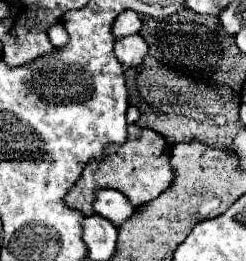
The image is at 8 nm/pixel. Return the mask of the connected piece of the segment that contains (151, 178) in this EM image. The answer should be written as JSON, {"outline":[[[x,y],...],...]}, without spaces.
{"outline":[[[136,124],[128,126],[128,140],[124,144],[108,144],[104,150],[104,156],[98,160],[92,160],[86,164],[80,180],[74,184],[74,188],[66,194],[66,204],[70,208],[82,210],[86,216],[96,214],[94,200],[98,190],[110,188],[122,192],[134,208],[150,202],[156,198],[162,190],[166,190],[172,182],[172,170],[170,170],[170,144],[154,130],[140,128]]]}

